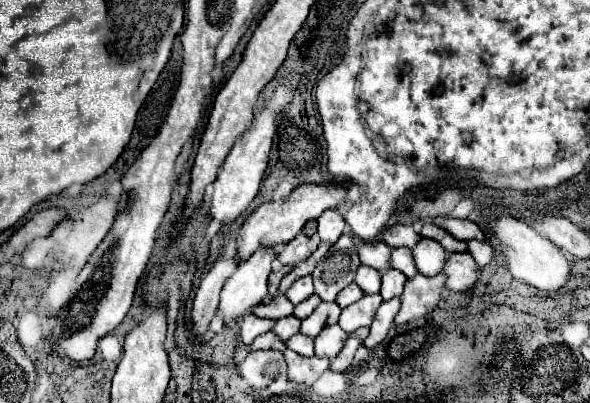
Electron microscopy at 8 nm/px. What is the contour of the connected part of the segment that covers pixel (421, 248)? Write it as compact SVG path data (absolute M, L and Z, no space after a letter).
M421 239L413 249L413 261L421 275L433 277L443 271L445 259L449 257L449 251L445 251L437 241L433 239Z

